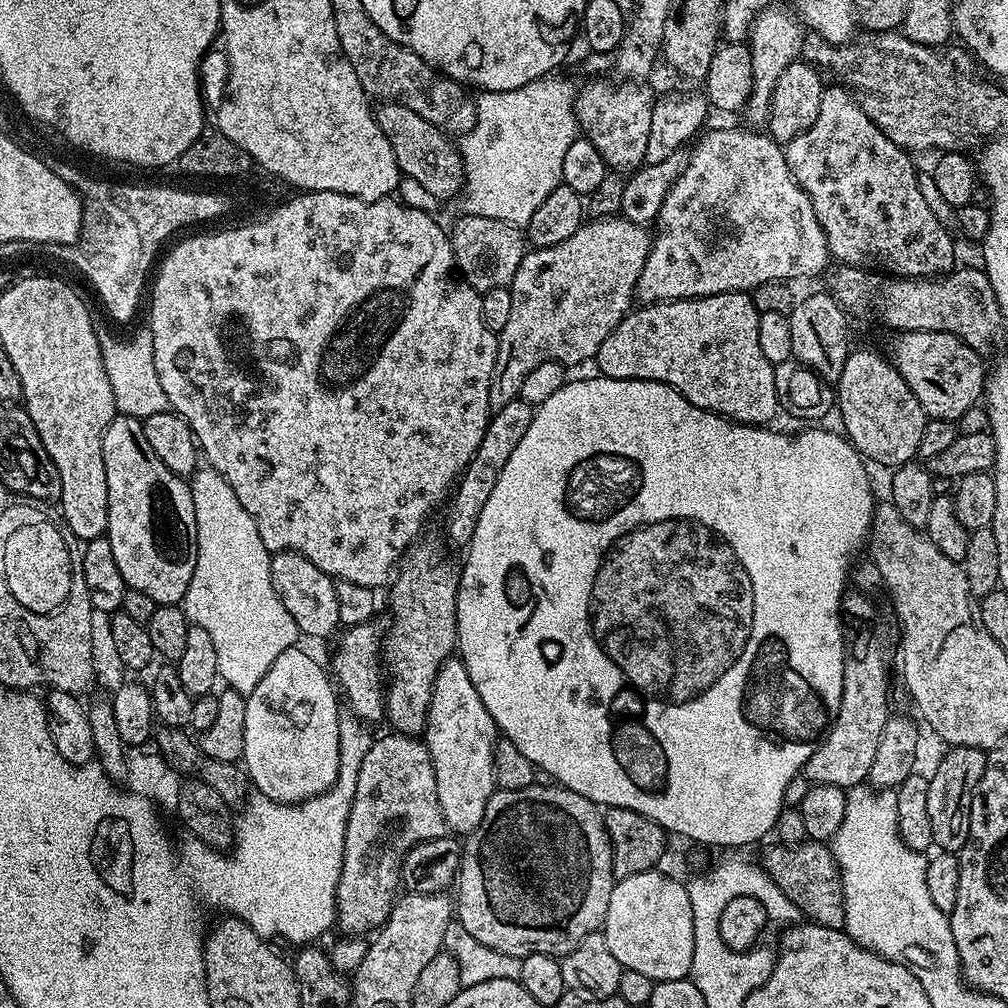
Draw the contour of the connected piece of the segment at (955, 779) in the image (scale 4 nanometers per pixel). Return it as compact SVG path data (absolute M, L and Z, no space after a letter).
M952 746L947 751L948 753L937 762L936 769L928 776L926 810L930 814L933 845L946 852L959 853L970 834L972 791L982 778L988 761L988 752L983 748L971 748L970 746L961 748Z

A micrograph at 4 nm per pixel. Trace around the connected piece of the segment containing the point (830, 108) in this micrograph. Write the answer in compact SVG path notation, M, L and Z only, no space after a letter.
M843 86L825 87L822 102L818 102L818 118L814 118L814 122L802 134L798 134L792 140L787 141L784 148L784 157L790 166L790 174L810 198L810 206L814 206L814 214L818 216L818 226L822 226L822 230L826 234L829 253L835 259L837 256L837 261L841 265L864 266L868 264L866 263L867 260L873 260L874 263L881 264L881 266L876 266L879 266L885 273L891 274L893 277L940 277L944 273L952 272L954 265L957 263L957 261L955 262L956 248L952 245L952 236L948 233L949 229L942 222L938 222L938 218L934 218L930 206L926 206L925 200L922 199L922 190L918 190L918 182L916 181L918 169L912 165L913 157L905 149L899 148L880 129L879 123L875 119L871 120L860 109L860 104L855 98L857 99L849 89Z

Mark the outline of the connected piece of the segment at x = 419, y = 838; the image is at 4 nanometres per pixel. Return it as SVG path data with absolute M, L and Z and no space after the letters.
M391 735L384 736L381 740L380 737L373 739L370 754L366 754L366 759L362 761L362 770L358 770L358 790L354 790L352 809L346 826L344 865L336 902L336 924L344 934L368 934L379 929L398 899L396 887L399 889L402 884L400 867L404 864L404 855L416 845L437 840L446 834L442 806L438 806L436 771L423 739Z

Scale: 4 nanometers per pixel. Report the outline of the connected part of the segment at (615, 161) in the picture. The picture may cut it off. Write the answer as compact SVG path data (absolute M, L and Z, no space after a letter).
M596 78L576 93L576 123L579 131L602 154L612 170L635 170L645 163L646 125L652 119L654 95L644 82L620 82L615 88L611 79Z

